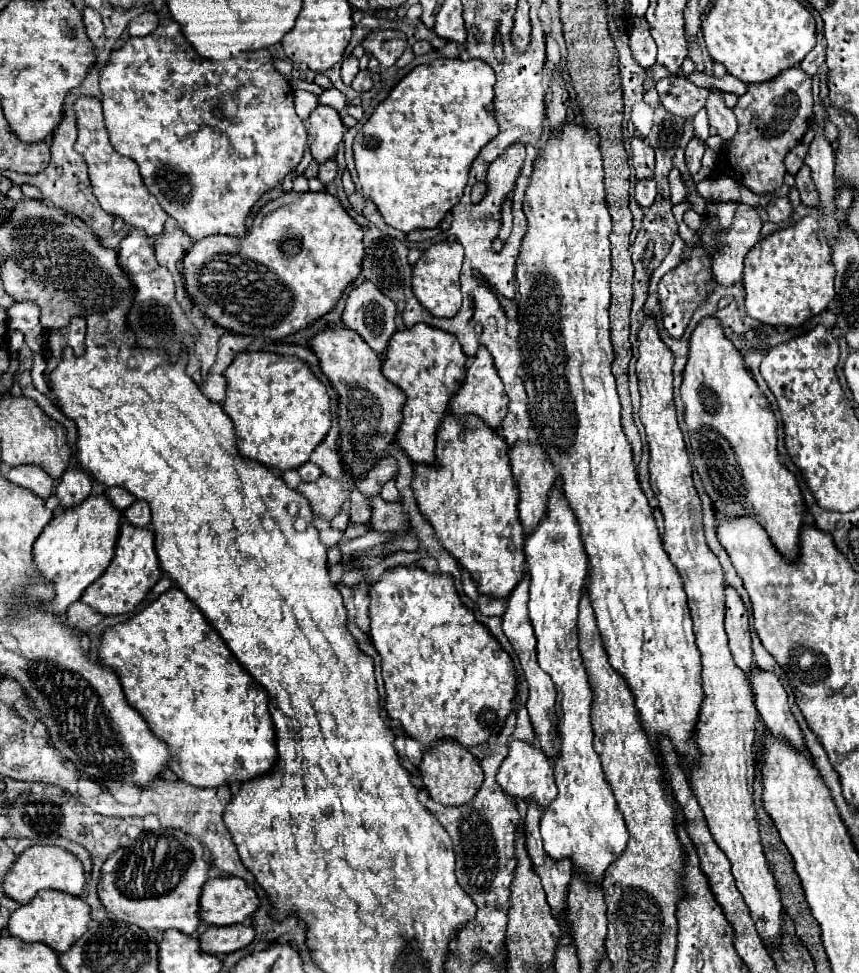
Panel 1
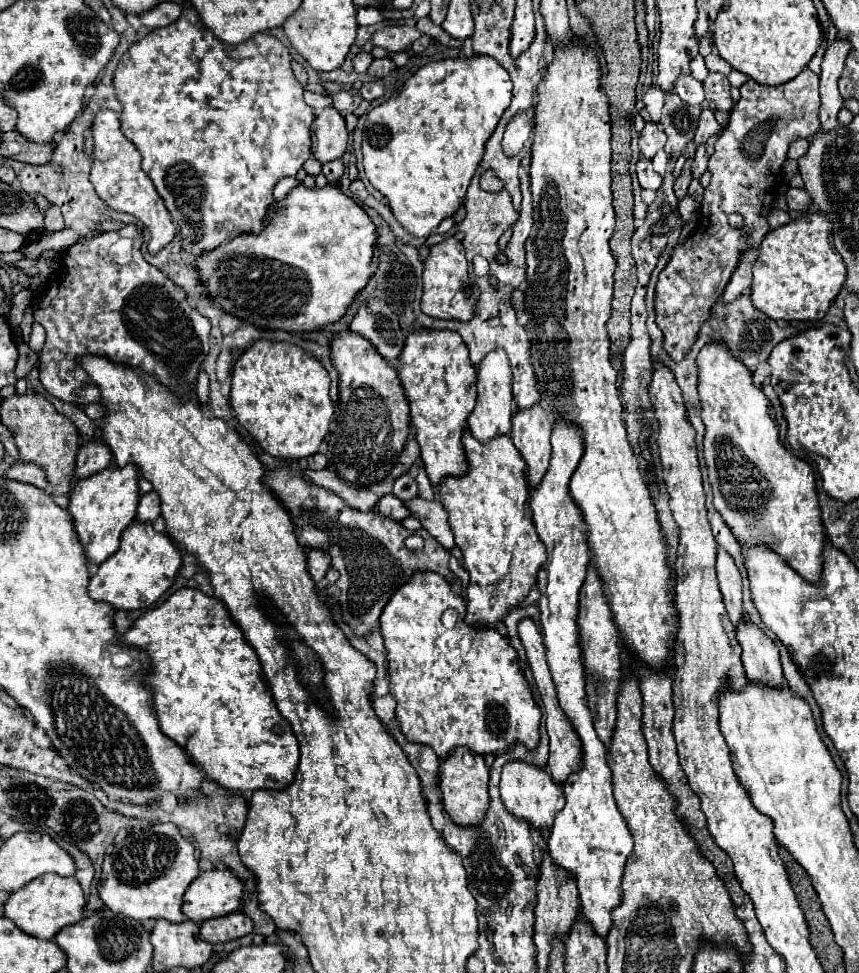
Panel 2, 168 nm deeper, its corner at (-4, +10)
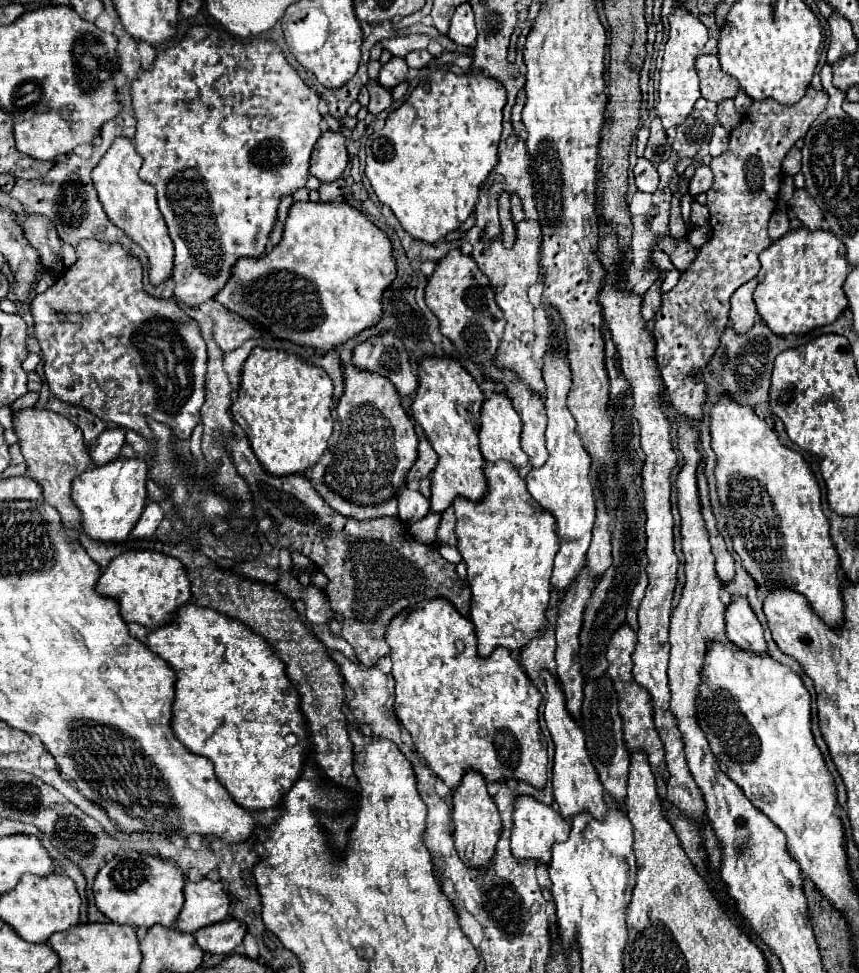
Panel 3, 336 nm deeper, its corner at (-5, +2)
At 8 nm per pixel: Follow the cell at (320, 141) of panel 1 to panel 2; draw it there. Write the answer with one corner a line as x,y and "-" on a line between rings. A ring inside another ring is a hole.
333,104
327,106
313,120
311,134
315,138
313,140
313,154
321,164
343,156
347,142
349,142
349,132
345,128
345,120
343,120
341,112

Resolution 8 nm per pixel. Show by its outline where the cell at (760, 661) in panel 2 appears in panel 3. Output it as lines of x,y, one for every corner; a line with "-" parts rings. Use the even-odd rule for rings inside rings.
744,596
732,598
730,604
726,606
724,612
726,618
726,636
730,642
736,646
764,654
766,652
766,640
764,640
764,630
762,624
758,622
756,614
752,612
748,600

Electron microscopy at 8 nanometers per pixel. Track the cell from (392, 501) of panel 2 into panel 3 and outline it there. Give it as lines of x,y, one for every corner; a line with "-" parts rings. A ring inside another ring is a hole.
442,356
442,358
426,358
420,364
420,386
412,404
414,420
420,422
428,442
432,444
434,452
438,454
438,464
432,472
432,512
444,512
448,506
452,506
452,500
456,496
464,496
466,500
484,500
484,492
488,492
484,484
484,456
480,452
480,410
484,404
484,394
476,380
452,358

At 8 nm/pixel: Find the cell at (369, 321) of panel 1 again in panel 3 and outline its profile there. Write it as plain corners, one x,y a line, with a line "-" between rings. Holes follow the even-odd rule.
382,334
354,350
352,366
364,372
386,376
400,396
412,396
418,388
418,374
412,370
404,344
392,336

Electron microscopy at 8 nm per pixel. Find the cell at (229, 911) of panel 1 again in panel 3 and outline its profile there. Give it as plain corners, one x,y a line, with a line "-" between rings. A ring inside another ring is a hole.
202,878
200,882
186,882
184,906
176,918
174,928
194,934
198,928
216,924
228,916
230,896
224,892
222,882

